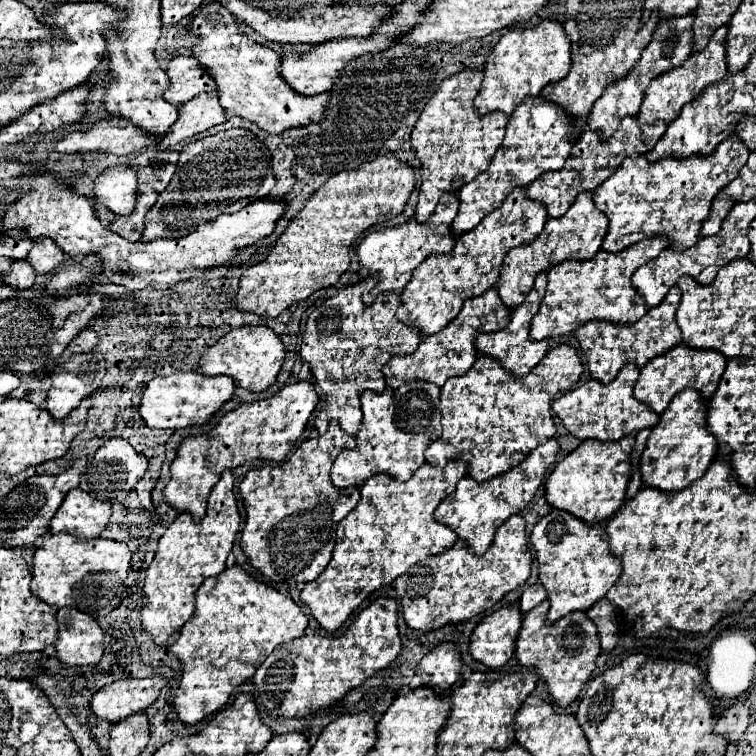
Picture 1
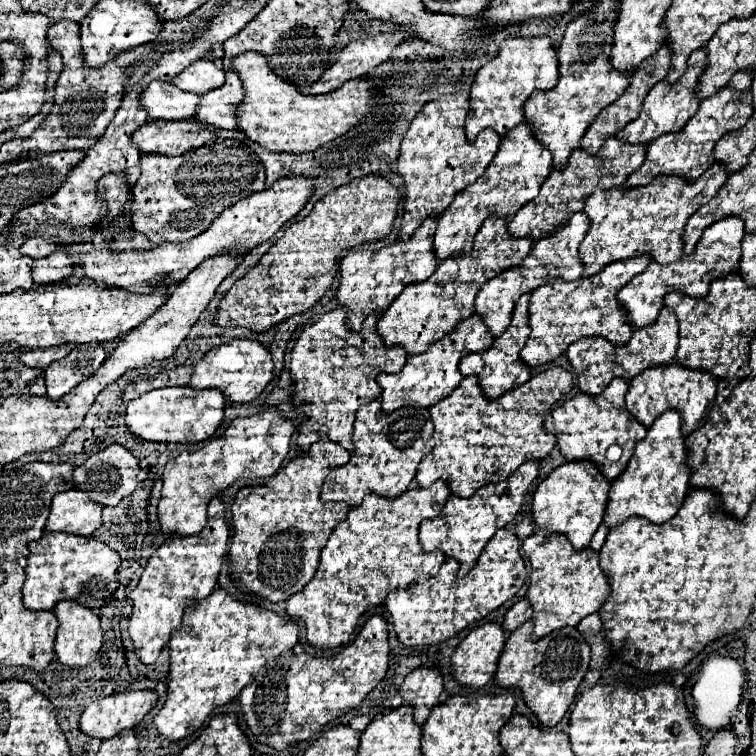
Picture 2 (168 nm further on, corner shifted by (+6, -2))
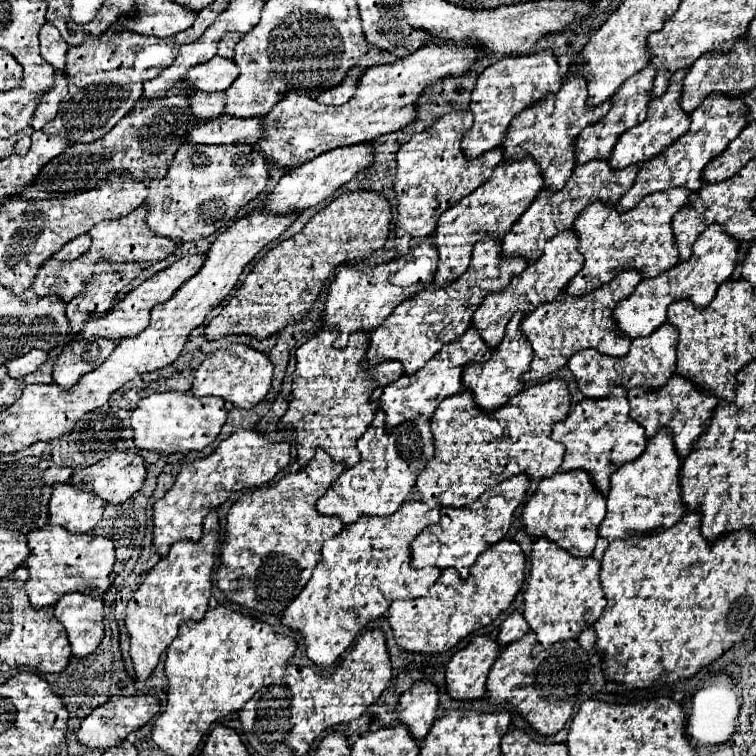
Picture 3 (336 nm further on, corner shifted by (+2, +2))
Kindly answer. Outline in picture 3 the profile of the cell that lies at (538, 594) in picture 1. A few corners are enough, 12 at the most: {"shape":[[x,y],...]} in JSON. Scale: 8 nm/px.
{"shape":[[511,612],[501,624],[501,644],[511,644],[529,632],[521,612]]}

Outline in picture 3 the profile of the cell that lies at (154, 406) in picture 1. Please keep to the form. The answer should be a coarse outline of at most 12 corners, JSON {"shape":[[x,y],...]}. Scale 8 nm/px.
{"shape":[[157,392],[131,414],[135,446],[203,450],[227,408],[181,392]]}

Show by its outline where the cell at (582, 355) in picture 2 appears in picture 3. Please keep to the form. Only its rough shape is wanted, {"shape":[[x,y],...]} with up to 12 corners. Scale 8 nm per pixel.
{"shape":[[677,328],[635,338],[623,358],[595,348],[567,366],[585,398],[663,386],[675,372]]}

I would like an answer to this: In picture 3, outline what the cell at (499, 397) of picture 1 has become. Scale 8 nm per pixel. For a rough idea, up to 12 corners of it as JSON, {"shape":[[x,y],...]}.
{"shape":[[563,378],[493,412],[469,390],[431,418],[423,502],[459,508],[515,474],[553,476]]}

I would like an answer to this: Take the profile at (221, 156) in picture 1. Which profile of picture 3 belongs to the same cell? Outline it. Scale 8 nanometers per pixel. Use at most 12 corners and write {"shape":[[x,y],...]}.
{"shape":[[181,144],[149,182],[163,238],[207,238],[269,182],[251,144]]}

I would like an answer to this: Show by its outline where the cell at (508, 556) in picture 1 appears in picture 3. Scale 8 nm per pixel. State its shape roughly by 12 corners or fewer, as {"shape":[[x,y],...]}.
{"shape":[[499,540],[461,580],[445,568],[429,596],[395,600],[407,652],[439,654],[509,608],[525,554]]}

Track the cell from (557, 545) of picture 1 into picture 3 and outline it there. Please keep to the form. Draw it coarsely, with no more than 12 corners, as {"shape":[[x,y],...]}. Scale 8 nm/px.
{"shape":[[531,550],[523,616],[533,654],[577,638],[607,600],[595,558]]}

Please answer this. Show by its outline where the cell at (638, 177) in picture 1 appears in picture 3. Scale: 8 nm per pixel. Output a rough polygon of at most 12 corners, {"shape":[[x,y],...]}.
{"shape":[[669,188],[619,214],[593,202],[573,228],[579,296],[621,270],[679,264],[671,218],[693,192]]}

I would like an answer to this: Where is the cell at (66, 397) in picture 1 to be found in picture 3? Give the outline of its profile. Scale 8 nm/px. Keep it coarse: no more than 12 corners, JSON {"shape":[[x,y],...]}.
{"shape":[[107,338],[67,344],[53,366],[55,384],[73,388],[101,366],[115,344]]}

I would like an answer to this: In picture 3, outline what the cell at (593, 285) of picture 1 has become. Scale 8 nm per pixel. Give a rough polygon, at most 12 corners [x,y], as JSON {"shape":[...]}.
{"shape":[[619,272],[585,296],[563,290],[527,314],[521,330],[541,380],[583,348],[625,356],[631,338],[613,308],[641,280]]}

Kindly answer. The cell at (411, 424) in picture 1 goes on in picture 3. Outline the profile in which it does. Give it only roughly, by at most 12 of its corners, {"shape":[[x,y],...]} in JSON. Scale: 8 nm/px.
{"shape":[[377,410],[359,464],[317,500],[343,524],[389,516],[433,458],[429,418]]}

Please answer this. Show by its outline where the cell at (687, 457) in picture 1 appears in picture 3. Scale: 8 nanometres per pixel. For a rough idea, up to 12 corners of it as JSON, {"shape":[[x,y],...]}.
{"shape":[[669,428],[611,476],[599,536],[671,528],[687,510]]}

